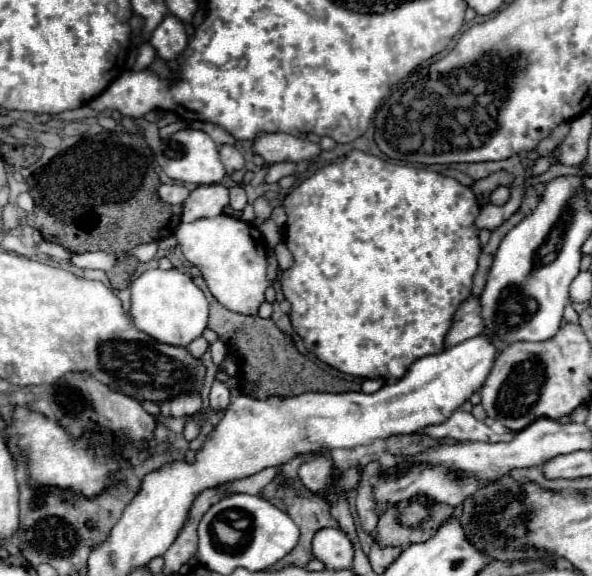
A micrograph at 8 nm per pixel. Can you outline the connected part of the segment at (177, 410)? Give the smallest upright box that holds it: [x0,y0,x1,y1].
[160,395,202,417]

